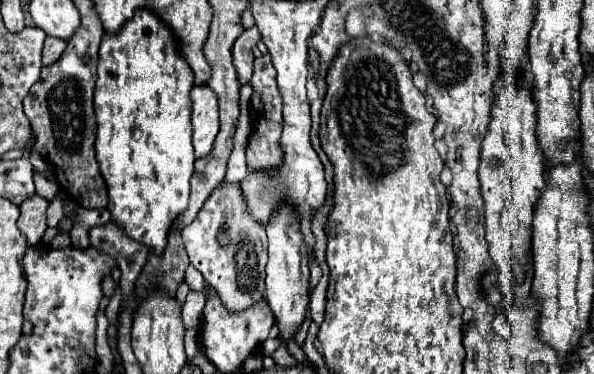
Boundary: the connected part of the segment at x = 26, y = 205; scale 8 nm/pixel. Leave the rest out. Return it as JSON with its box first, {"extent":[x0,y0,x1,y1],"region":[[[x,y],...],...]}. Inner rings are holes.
{"extent":[18,195,48,245],"region":[[[32,195],[30,199],[26,199],[20,205],[20,219],[18,219],[18,227],[24,231],[28,245],[38,245],[44,231],[46,231],[46,207],[48,201]]]}

